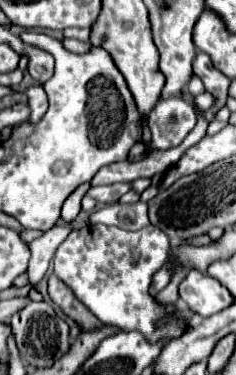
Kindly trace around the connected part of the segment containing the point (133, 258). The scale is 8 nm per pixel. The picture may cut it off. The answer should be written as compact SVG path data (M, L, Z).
M90 224L90 228L72 230L58 246L54 274L72 288L74 296L102 324L116 326L124 332L142 332L146 340L174 340L182 336L182 332L188 332L192 324L188 320L178 320L178 316L172 312L176 306L158 304L158 300L148 292L146 282L146 266L164 264L168 250L168 236L156 226L128 232L116 226Z

